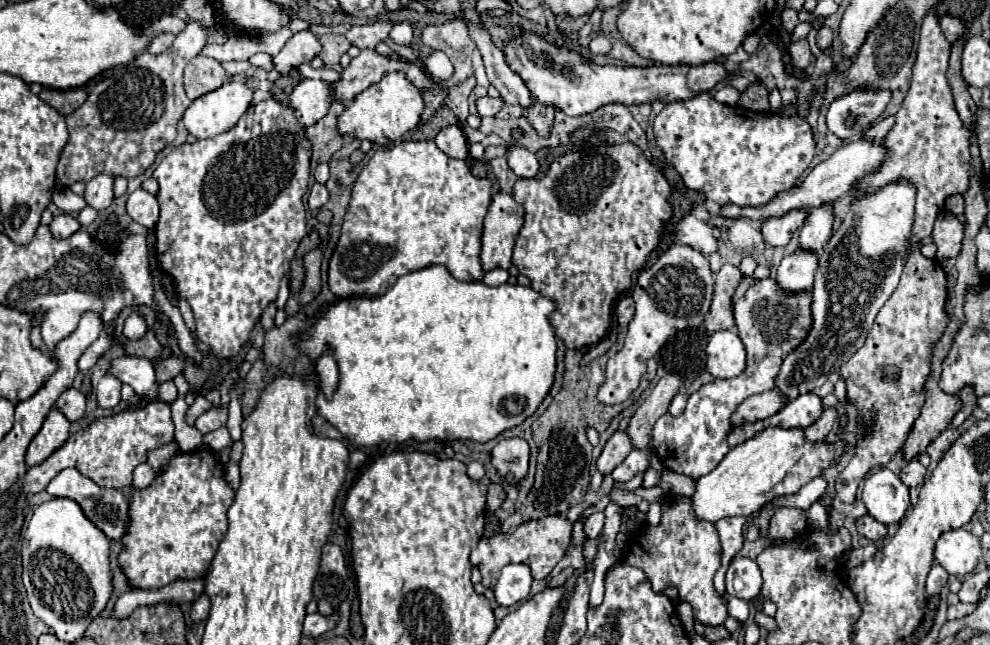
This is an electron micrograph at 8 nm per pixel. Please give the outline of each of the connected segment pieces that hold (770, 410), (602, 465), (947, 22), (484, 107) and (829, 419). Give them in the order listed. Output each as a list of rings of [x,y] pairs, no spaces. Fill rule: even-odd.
[[[772,388],[768,392],[750,396],[744,400],[738,410],[732,416],[732,424],[742,424],[742,422],[754,422],[754,420],[764,420],[772,414],[776,414],[784,406],[784,394],[778,388]]]
[[[622,430],[614,432],[612,438],[606,442],[600,458],[598,458],[598,470],[602,474],[610,474],[628,456],[630,450],[632,450],[632,446],[630,446],[628,436],[624,436]]]
[[[942,16],[942,18],[940,18],[940,24],[942,24],[942,30],[944,30],[946,38],[948,38],[952,44],[954,44],[954,42],[962,36],[962,32],[964,32],[962,22],[960,22],[958,18],[954,18],[954,16]]]
[[[484,96],[484,98],[476,100],[476,106],[478,106],[478,114],[480,116],[496,116],[504,108],[504,100],[502,98]]]
[[[826,408],[826,410],[822,412],[822,416],[820,416],[812,426],[806,428],[806,438],[808,438],[810,442],[824,440],[824,438],[828,436],[830,428],[836,424],[836,420],[838,420],[838,410],[836,410],[836,408]]]

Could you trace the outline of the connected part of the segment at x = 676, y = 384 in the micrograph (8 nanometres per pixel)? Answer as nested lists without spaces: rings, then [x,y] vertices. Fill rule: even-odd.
[[[666,374],[660,378],[652,394],[646,398],[646,402],[636,410],[636,414],[630,420],[630,426],[626,428],[632,446],[634,448],[646,448],[652,440],[652,426],[660,416],[668,412],[670,400],[678,394],[678,388],[682,386],[684,378],[680,374]]]

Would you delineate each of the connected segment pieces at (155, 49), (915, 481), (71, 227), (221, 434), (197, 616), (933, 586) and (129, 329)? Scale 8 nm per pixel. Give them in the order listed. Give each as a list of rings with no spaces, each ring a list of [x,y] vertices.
[[[160,34],[152,40],[152,44],[148,46],[148,52],[150,54],[160,54],[160,52],[166,52],[170,46],[172,46],[172,40],[174,36],[172,34]]]
[[[918,458],[910,460],[902,472],[900,472],[900,480],[908,486],[908,488],[918,488],[922,482],[924,482],[924,476],[926,476],[926,468],[918,462]]]
[[[60,214],[52,220],[50,224],[50,230],[52,230],[52,236],[54,238],[70,238],[72,234],[76,234],[80,230],[80,222],[76,218],[72,218],[70,214]]]
[[[218,428],[218,430],[214,430],[214,432],[204,434],[204,444],[208,444],[208,446],[214,448],[214,450],[220,450],[220,448],[230,446],[232,442],[230,442],[228,430],[226,430],[226,428]]]
[[[202,592],[194,602],[192,602],[192,610],[190,610],[190,618],[194,622],[200,622],[208,616],[208,608],[210,608],[210,600],[206,596],[206,592]]]
[[[934,562],[932,570],[928,574],[928,580],[926,580],[926,592],[932,594],[932,596],[940,594],[940,590],[944,588],[946,582],[948,582],[948,572],[938,562]]]
[[[130,314],[124,322],[124,336],[142,336],[146,332],[146,322],[140,314]]]

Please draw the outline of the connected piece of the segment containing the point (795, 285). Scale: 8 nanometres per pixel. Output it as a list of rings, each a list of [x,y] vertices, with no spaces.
[[[800,248],[788,256],[784,256],[778,266],[776,282],[780,288],[788,292],[802,292],[814,284],[816,274],[816,252],[800,252]]]

